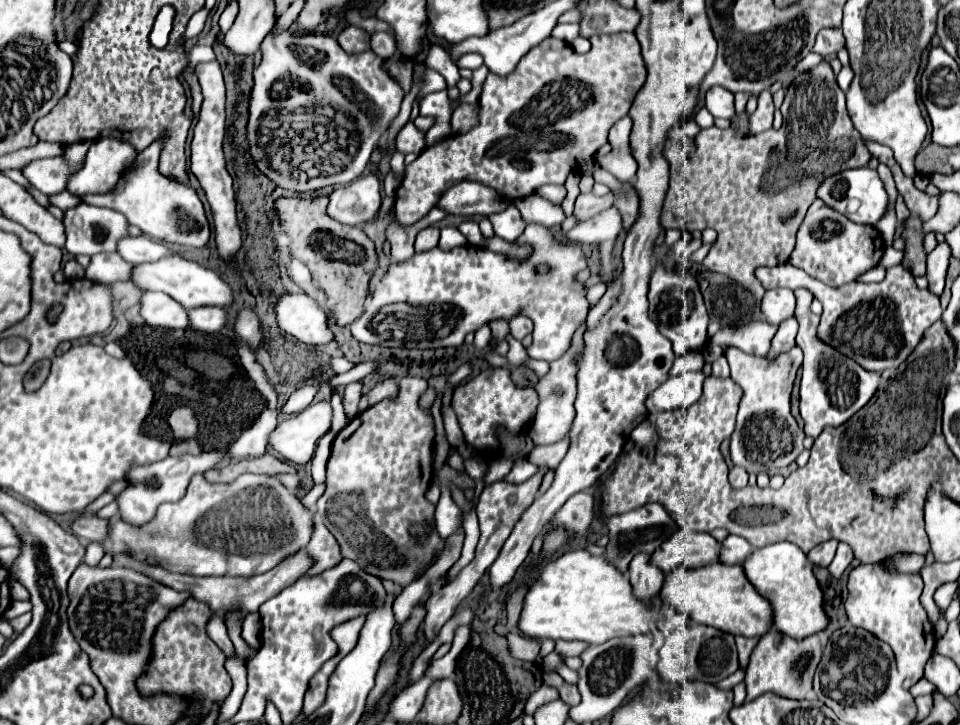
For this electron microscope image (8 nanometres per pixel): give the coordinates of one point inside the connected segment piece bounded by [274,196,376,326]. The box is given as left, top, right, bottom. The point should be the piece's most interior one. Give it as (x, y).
(341, 257)

